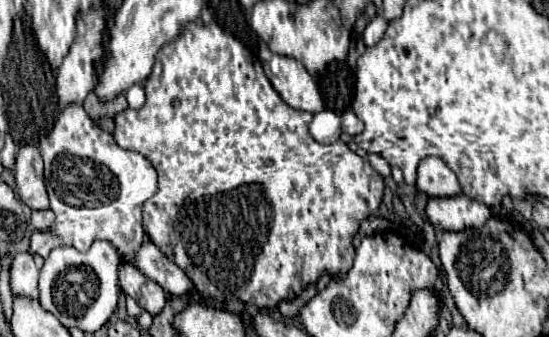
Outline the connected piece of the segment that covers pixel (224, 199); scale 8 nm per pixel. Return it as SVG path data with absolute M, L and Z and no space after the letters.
M188 22L182 28L182 34L166 44L156 58L154 70L144 84L146 104L138 110L126 108L116 114L116 144L124 150L140 152L146 156L158 172L158 192L144 202L144 230L150 240L160 248L164 256L168 256L176 266L180 266L188 278L194 282L196 290L206 294L216 302L232 302L240 300L244 304L254 304L260 310L274 310L282 300L300 294L308 284L314 284L322 272L330 272L334 278L342 278L346 270L350 270L350 262L354 260L352 236L358 232L358 226L364 218L372 216L382 202L384 196L384 178L370 166L366 158L360 158L352 152L342 140L336 144L318 144L310 132L308 124L312 120L310 112L294 110L282 102L276 94L268 78L264 76L260 60L248 50L244 50L232 36L228 36L216 22L210 26L198 26L196 22Z

